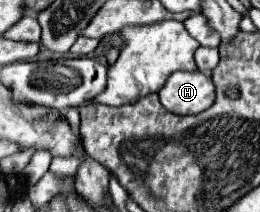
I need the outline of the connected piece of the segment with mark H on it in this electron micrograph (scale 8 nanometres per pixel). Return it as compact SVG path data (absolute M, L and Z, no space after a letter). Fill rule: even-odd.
M175 72L159 92L159 98L173 114L199 114L215 102L215 86L203 72Z

